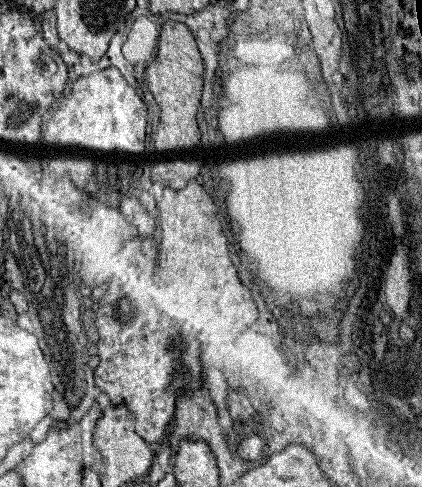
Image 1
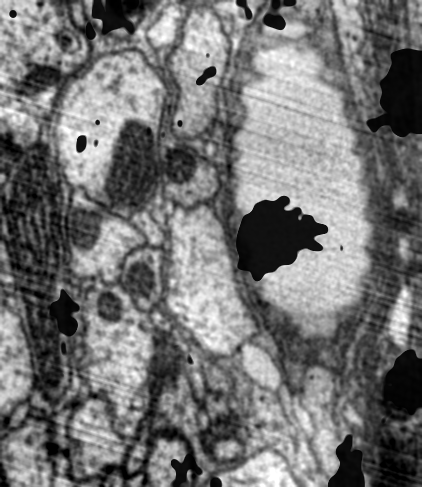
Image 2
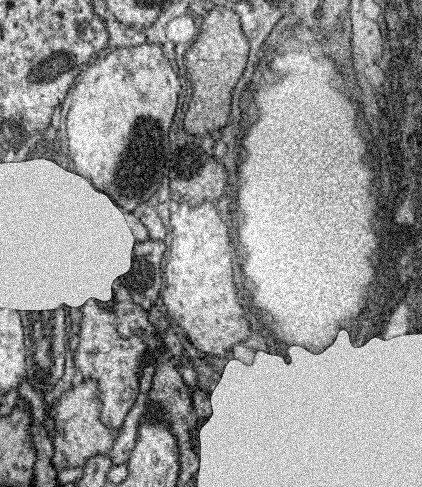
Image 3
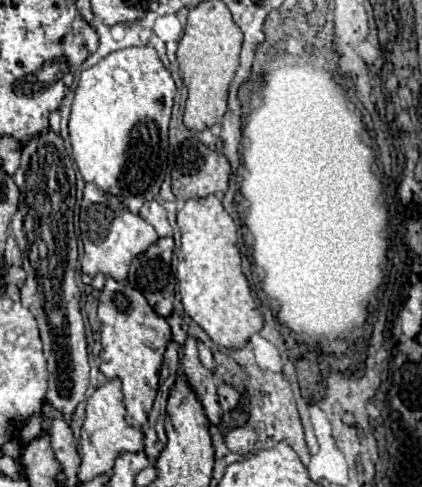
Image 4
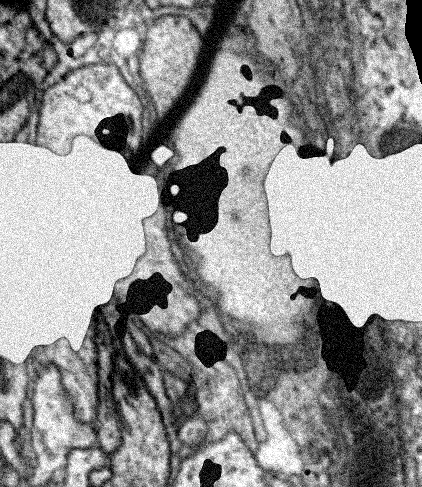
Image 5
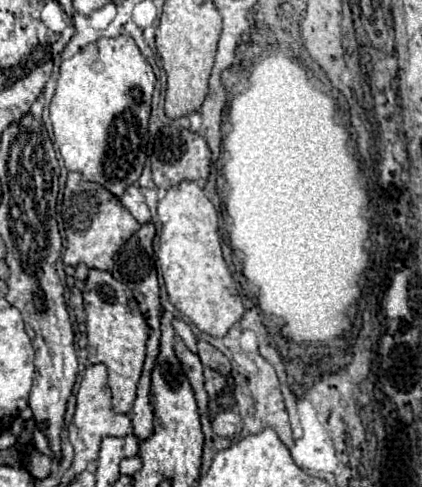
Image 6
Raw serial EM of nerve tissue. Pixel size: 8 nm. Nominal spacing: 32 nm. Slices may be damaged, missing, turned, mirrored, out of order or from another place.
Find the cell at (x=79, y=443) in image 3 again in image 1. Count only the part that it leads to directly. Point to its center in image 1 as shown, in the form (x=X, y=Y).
(x=121, y=457)

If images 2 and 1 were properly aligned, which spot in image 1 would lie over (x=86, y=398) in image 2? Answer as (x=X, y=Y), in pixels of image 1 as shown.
(x=107, y=406)

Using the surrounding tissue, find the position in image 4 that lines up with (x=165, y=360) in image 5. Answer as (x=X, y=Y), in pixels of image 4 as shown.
(x=223, y=370)

